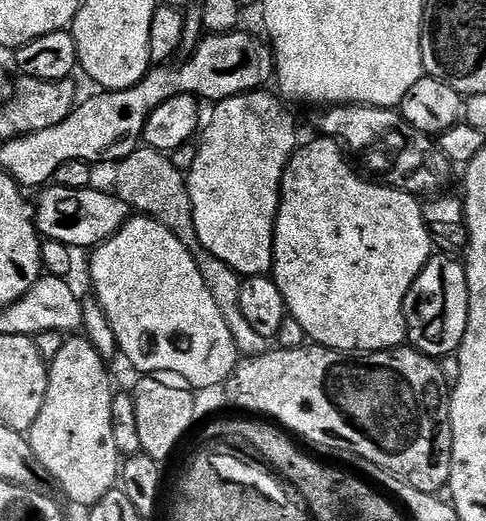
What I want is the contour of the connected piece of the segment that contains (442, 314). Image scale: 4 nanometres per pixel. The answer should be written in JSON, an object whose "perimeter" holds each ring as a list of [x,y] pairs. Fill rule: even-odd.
{"perimeter":[[[429,258],[404,301],[404,322],[408,326],[407,341],[415,349],[437,360],[455,355],[466,332],[468,285],[464,267],[463,261],[455,262],[452,258]]]}

